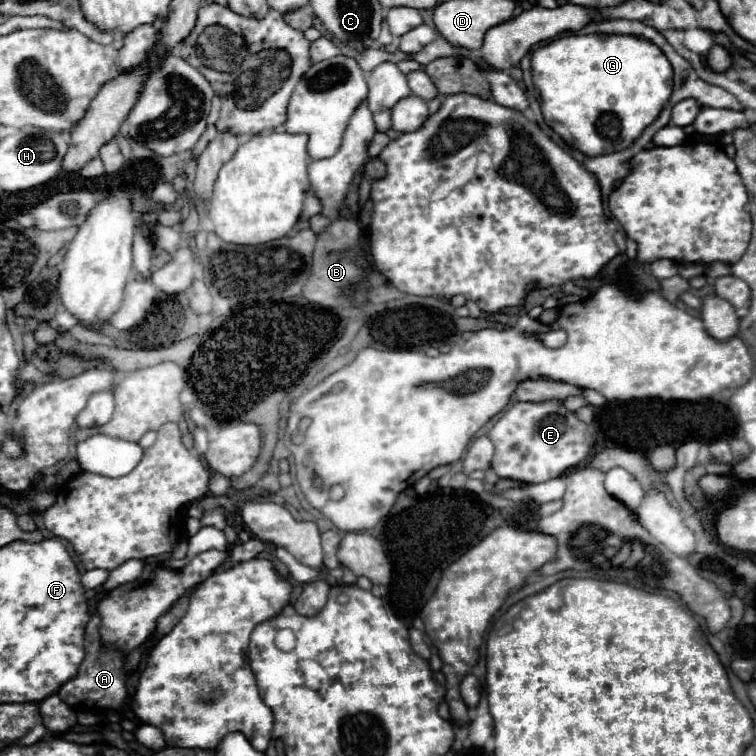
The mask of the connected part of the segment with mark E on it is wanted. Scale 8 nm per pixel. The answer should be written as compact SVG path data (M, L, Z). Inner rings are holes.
M561 400L515 402L493 424L489 438L495 444L495 456L491 462L495 474L499 478L511 478L525 484L547 482L561 476L565 470L581 464L593 448L589 426L569 412Z

